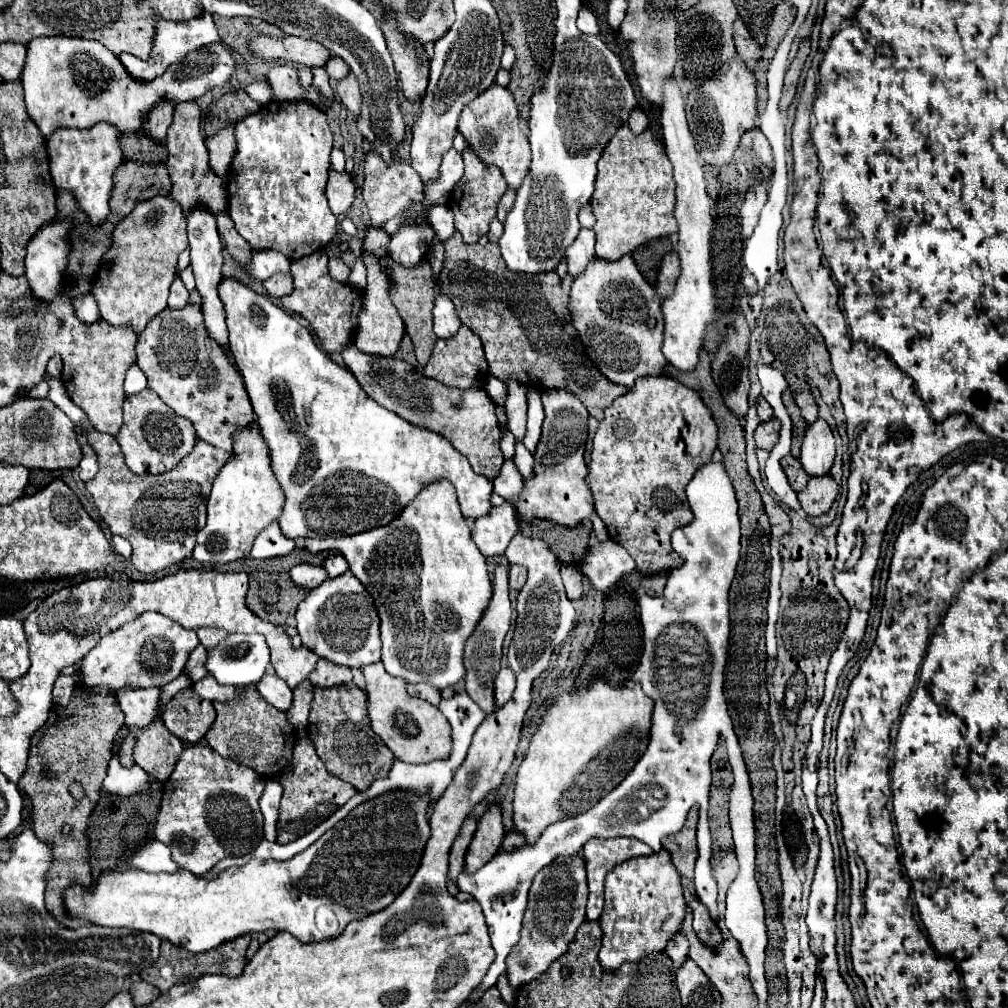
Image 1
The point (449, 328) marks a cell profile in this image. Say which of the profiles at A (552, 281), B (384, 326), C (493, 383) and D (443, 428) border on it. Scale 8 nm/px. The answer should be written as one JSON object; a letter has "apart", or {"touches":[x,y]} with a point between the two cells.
{"A":{"touches":[454,308]},"B":"apart","C":"apart","D":"apart"}

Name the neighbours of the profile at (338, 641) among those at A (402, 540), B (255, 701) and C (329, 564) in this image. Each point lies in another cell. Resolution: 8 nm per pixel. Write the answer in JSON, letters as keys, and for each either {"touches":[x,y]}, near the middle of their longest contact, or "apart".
{"A":{"touches":[375,607]},"B":"apart","C":{"touches":[338,575]}}

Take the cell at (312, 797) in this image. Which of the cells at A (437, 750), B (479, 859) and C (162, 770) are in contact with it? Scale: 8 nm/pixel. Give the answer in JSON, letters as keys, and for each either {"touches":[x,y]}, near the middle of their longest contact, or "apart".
{"A":"apart","B":"apart","C":"apart"}

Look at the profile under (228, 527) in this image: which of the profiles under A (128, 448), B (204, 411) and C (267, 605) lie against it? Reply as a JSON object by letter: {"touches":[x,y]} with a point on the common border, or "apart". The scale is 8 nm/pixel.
{"A":"apart","B":{"touches":[235,430]},"C":"apart"}

